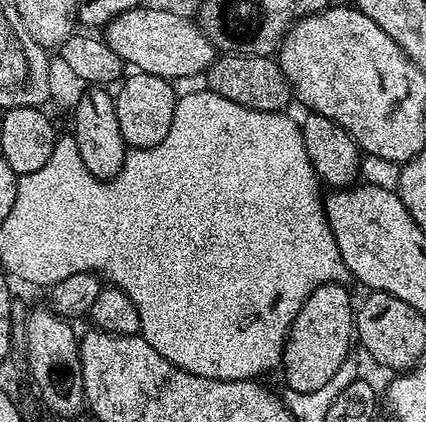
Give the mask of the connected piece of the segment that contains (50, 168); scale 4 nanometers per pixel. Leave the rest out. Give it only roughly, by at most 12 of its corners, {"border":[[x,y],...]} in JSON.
{"border":[[183,93],[99,180],[75,136],[16,244],[166,362],[281,367],[349,274],[300,124]]}

